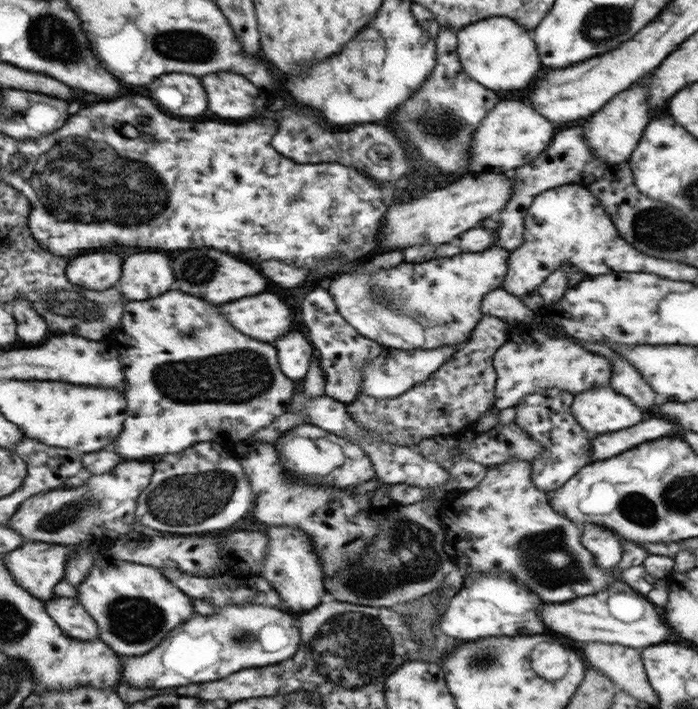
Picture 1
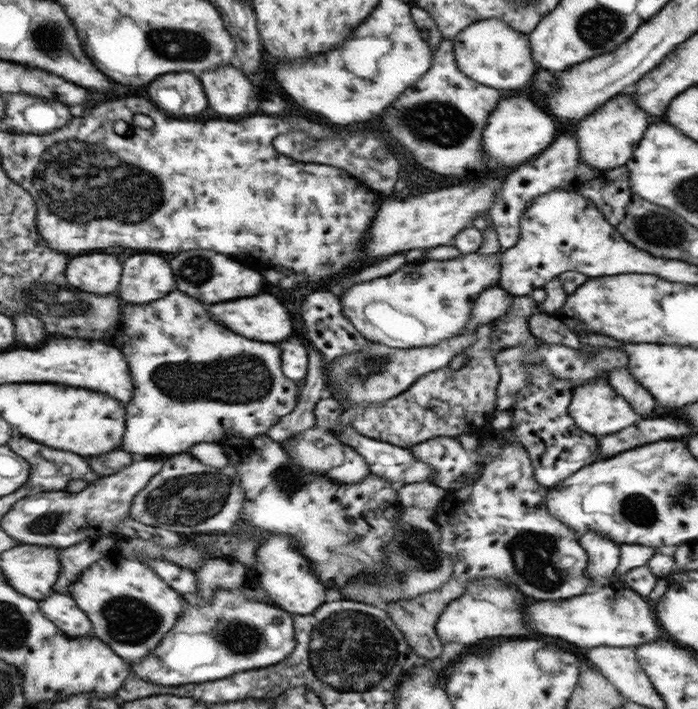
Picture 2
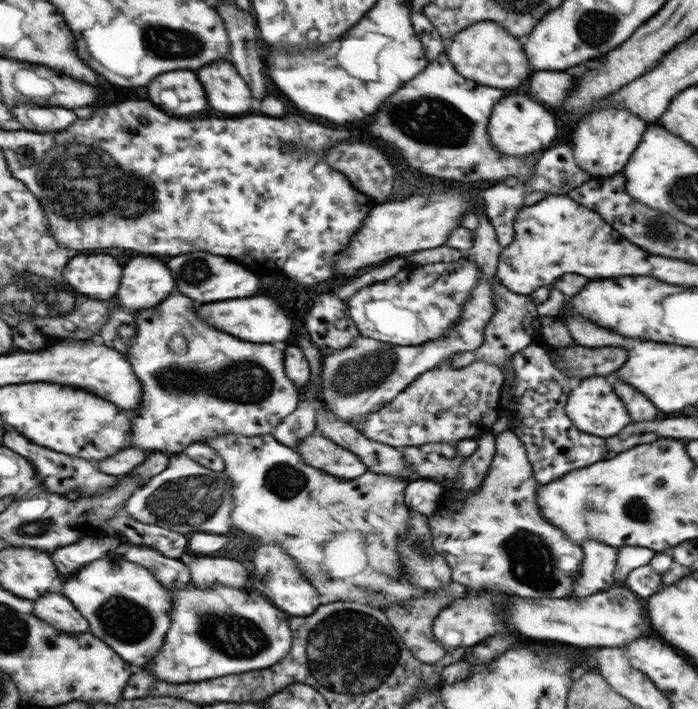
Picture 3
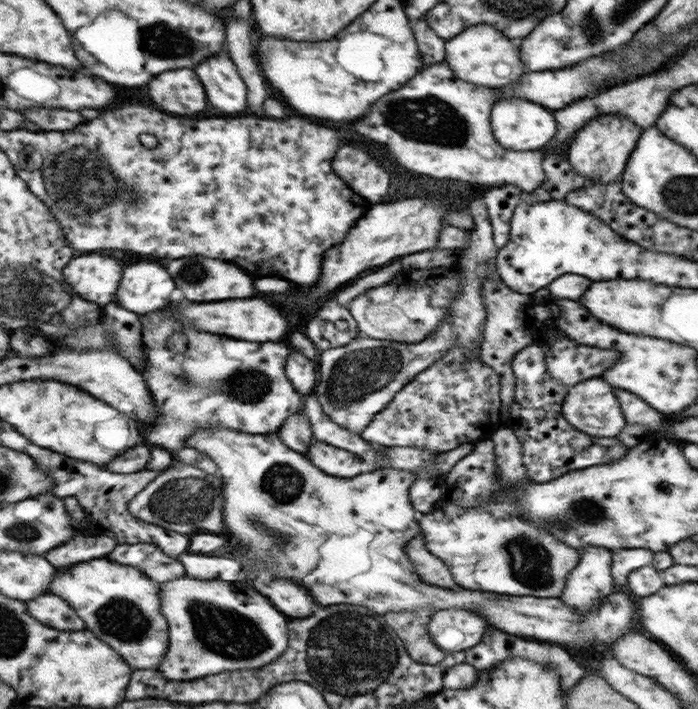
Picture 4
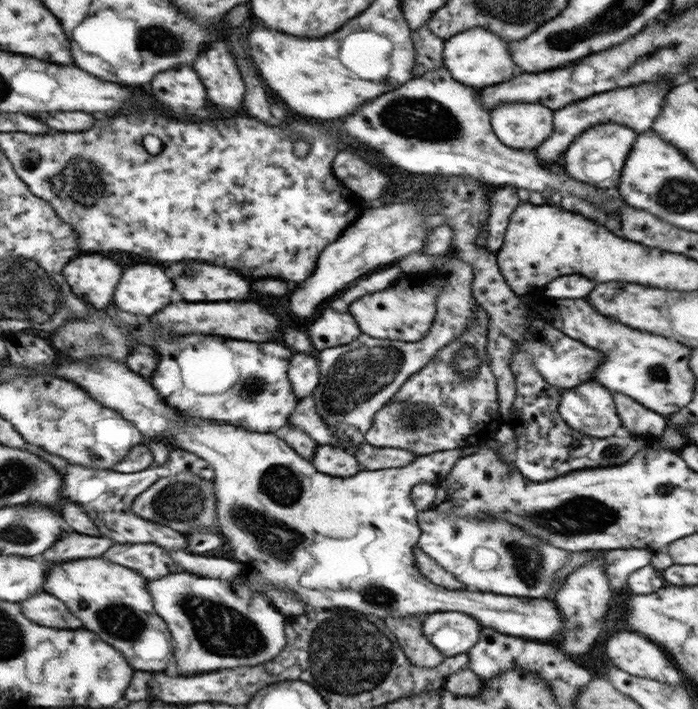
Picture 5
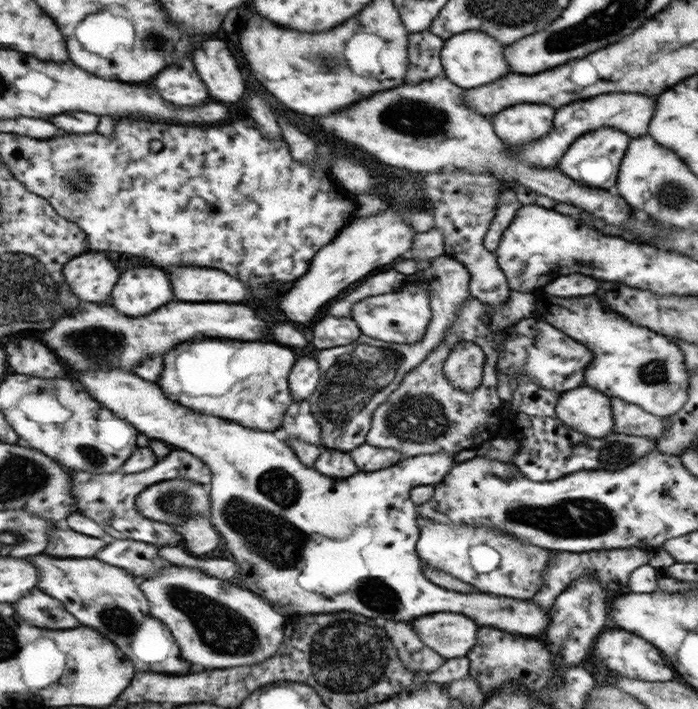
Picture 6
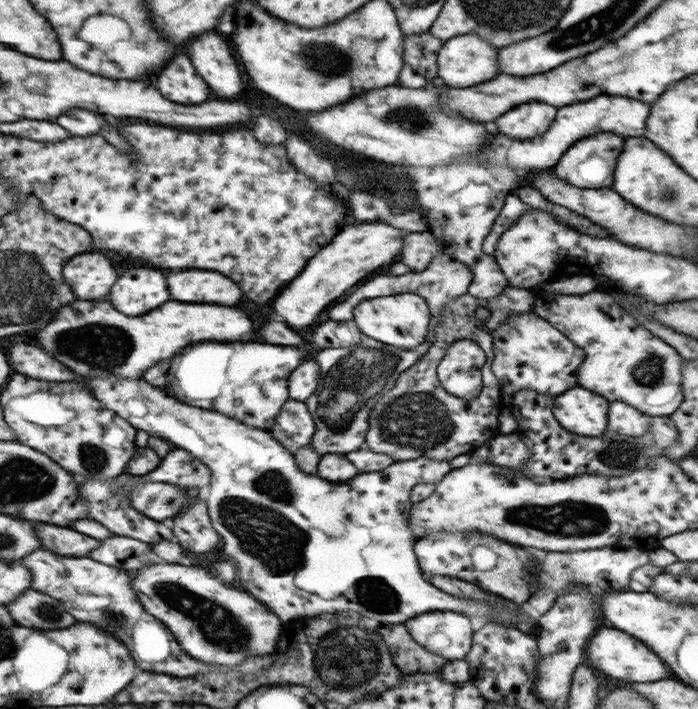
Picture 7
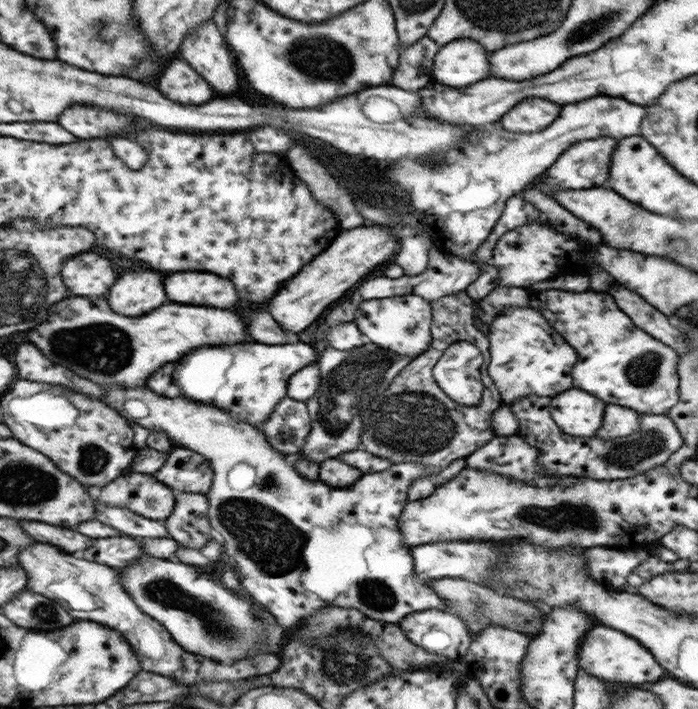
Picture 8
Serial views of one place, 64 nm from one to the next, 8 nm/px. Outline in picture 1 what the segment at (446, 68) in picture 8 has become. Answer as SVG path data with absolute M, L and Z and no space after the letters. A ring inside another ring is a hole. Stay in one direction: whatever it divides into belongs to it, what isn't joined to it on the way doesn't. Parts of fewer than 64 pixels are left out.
M491 17L464 28L455 32L456 42L461 45L461 66L465 66L465 74L475 82L481 82L481 86L489 86L489 90L519 90L539 72L541 64L533 46L535 42L529 38L529 32L509 18Z

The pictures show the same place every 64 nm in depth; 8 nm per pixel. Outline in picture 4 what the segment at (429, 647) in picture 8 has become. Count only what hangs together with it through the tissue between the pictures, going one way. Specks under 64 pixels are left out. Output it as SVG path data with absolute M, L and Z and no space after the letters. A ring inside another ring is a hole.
M467 608L435 610L426 624L430 641L445 654L472 648L489 627L482 615Z

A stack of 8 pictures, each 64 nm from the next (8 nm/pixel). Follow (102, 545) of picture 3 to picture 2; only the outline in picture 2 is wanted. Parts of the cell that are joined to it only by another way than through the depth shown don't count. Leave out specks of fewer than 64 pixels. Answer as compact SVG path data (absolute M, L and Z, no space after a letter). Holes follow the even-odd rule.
M101 538L101 540L85 540L77 546L71 546L61 552L61 578L57 584L57 592L69 594L69 586L81 578L83 570L87 570L93 562L101 560L111 548L115 548L113 538Z

